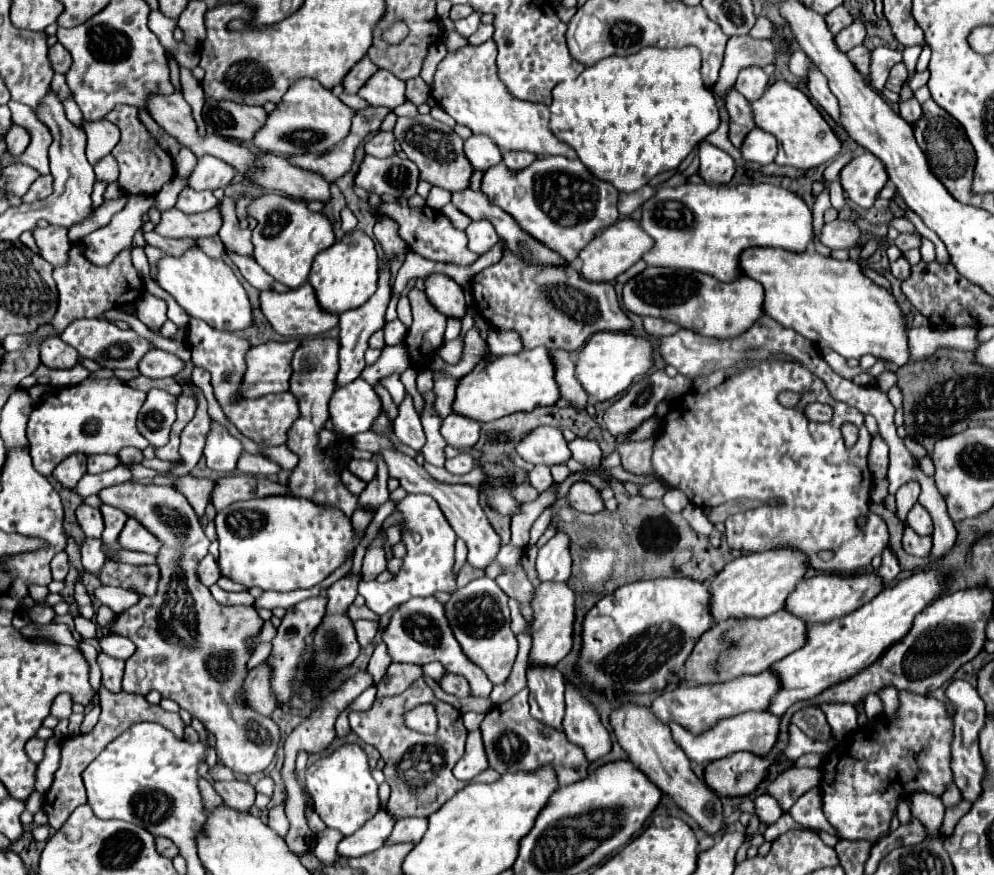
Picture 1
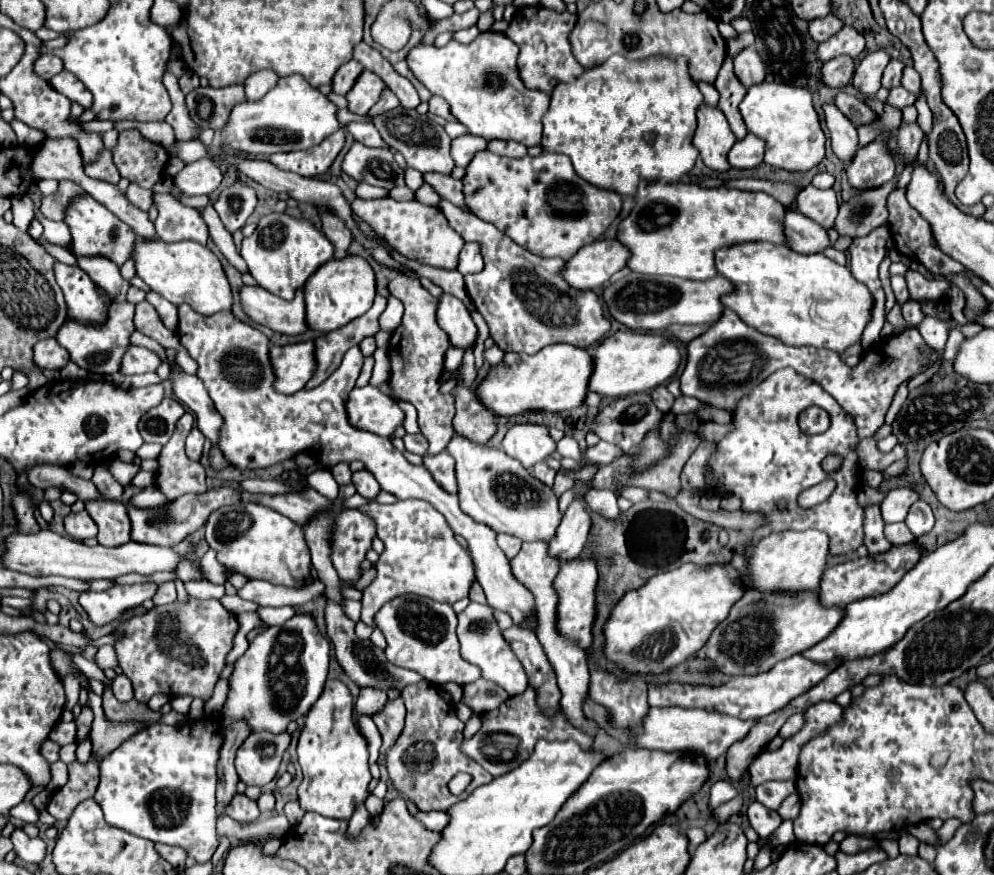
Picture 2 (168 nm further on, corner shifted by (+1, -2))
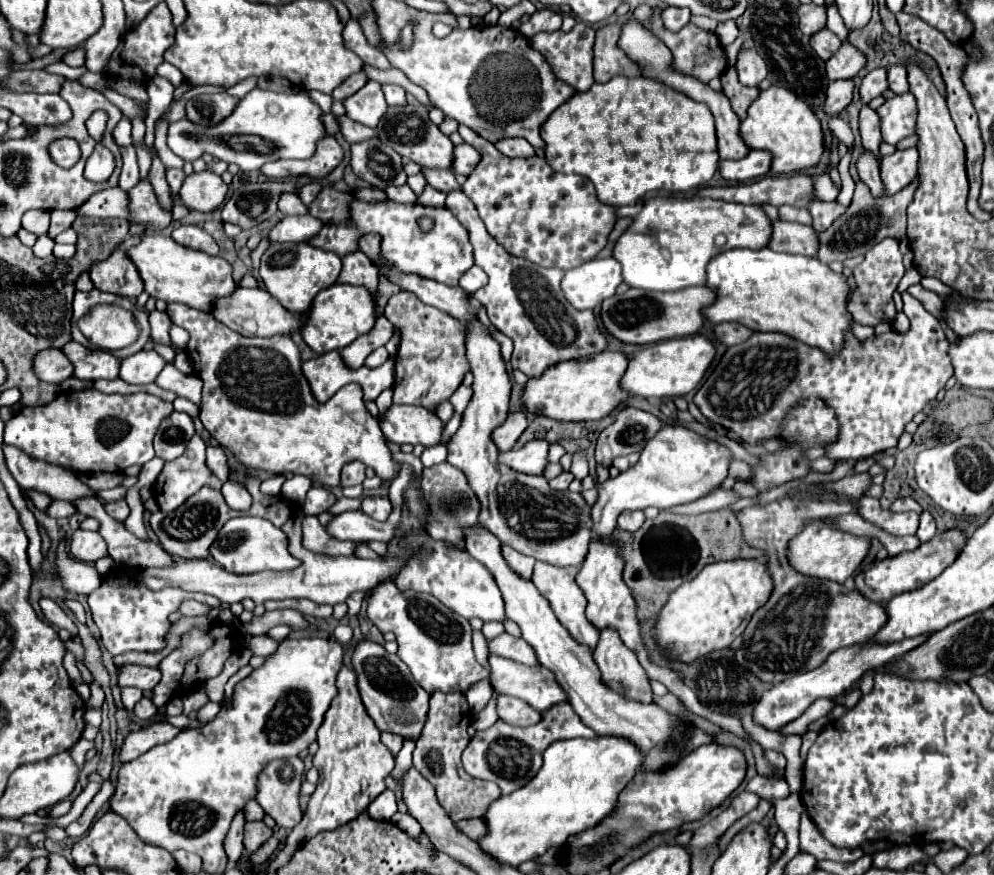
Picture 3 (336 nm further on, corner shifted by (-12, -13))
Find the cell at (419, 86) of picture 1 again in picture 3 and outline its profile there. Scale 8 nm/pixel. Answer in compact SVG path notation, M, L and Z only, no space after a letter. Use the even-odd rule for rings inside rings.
M460 125L462 139L480 153L480 165L474 167L462 191L470 197L480 213L488 233L510 253L542 267L574 269L596 257L616 223L614 207L602 205L594 193L594 185L586 177L562 175L550 169L546 159L534 155L528 159L510 159Z

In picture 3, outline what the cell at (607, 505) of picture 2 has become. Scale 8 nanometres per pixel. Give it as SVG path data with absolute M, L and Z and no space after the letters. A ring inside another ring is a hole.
M628 511L618 517L618 527L624 531L638 531L644 521L646 521L644 511Z

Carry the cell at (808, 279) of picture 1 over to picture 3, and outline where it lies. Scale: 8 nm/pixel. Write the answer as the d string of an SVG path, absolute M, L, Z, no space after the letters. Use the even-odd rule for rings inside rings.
M730 249L726 253L718 253L718 257L710 259L706 267L706 287L716 293L716 301L702 309L702 315L712 325L734 321L752 331L778 331L786 333L806 345L818 347L824 353L836 353L842 349L844 333L850 329L850 313L846 309L848 303L848 283L842 273L834 273L828 265L816 261L816 257L802 257L790 253L776 253L770 249L750 251L750 249Z

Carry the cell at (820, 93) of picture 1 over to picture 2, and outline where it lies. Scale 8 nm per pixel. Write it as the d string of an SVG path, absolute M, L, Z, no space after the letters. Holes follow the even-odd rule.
M833 100L825 102L823 106L825 122L831 134L831 148L841 160L851 160L857 152L857 128L855 124L837 108Z

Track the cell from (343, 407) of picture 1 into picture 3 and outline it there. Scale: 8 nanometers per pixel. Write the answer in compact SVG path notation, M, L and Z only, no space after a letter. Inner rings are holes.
M392 405L386 415L380 419L380 429L382 433L394 441L396 445L422 445L422 447L434 447L440 443L442 433L444 433L444 421L426 407L412 407L412 405Z

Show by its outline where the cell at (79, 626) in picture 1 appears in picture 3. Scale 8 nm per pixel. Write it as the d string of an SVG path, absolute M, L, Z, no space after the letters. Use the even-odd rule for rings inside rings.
M124 687L121 689L121 697L124 707L132 711L135 704L143 697L143 691L137 687Z

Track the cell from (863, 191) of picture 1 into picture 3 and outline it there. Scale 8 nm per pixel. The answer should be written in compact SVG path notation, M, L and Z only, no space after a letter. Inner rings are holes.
M914 147L904 151L894 151L892 155L882 157L880 173L888 195L902 191L918 175L918 151Z

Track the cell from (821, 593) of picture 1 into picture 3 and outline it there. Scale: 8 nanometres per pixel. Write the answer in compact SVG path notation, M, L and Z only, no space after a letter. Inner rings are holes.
M948 529L946 533L938 533L936 537L932 537L932 541L922 543L914 551L906 551L896 557L886 557L884 561L872 563L870 567L866 567L856 575L856 587L860 593L864 593L864 597L872 601L890 601L890 597L896 597L898 593L920 589L922 585L926 585L926 581L932 581L934 577L938 577L938 573L942 573L946 565L952 565L956 561L966 541L968 537L958 529Z

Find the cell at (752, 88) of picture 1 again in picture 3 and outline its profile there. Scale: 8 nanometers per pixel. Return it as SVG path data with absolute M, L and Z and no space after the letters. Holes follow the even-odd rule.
M740 49L736 57L736 71L742 85L758 87L758 83L766 77L768 69L762 57L754 49Z

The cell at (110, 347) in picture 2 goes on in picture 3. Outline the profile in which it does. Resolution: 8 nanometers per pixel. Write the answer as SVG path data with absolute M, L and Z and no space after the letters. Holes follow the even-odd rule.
M70 341L62 347L62 353L74 365L74 377L96 381L96 379L116 379L120 361L106 351L88 349L76 341Z

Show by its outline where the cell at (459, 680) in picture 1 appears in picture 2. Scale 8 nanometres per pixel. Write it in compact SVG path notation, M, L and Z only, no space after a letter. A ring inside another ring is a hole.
M481 678L477 682L471 682L471 684L463 686L463 698L461 698L461 702L465 706L473 708L475 712L483 714L485 710L497 708L507 698L509 698L509 694L501 686L485 680L485 678Z

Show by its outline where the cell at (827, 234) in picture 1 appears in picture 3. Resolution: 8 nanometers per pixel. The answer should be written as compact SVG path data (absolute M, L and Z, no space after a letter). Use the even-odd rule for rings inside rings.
M774 221L768 249L782 251L782 253L796 253L796 255L816 257L816 253L818 253L818 235L808 225L788 223L788 221Z

